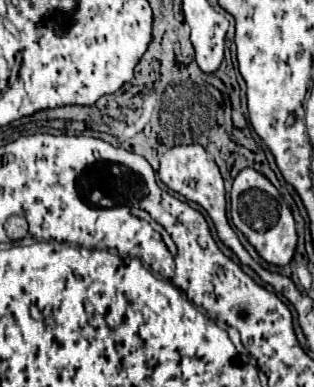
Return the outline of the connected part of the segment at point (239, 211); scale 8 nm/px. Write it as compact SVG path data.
M248 167L236 175L230 191L230 199L232 199L232 205L230 205L232 221L236 229L248 237L250 245L258 251L258 255L266 263L288 265L294 257L298 235L296 235L292 211L282 199L280 191L262 173Z

